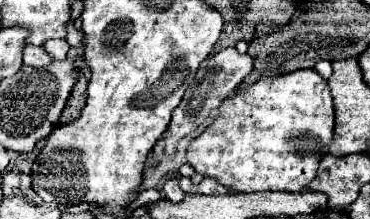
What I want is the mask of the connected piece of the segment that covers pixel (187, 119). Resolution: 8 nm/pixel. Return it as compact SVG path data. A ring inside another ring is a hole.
M223 48L221 52L205 58L199 64L195 82L191 82L191 86L185 90L179 106L173 110L173 118L171 118L171 124L169 124L169 134L165 138L167 140L165 152L173 154L177 150L177 140L187 136L199 124L203 124L205 120L201 120L201 118L207 118L209 112L213 108L217 108L223 98L231 96L235 92L235 88L243 82L243 78L251 72L251 68L253 68L253 58L249 58L249 54L241 54L237 48Z

